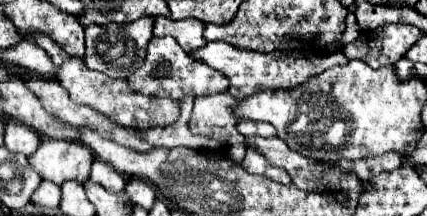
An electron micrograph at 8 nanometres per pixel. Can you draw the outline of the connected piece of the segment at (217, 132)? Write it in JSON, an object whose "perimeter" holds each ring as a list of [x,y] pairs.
{"perimeter":[[[214,94],[214,96],[200,96],[194,102],[194,110],[190,116],[190,130],[194,134],[202,134],[208,138],[218,140],[224,146],[244,144],[244,136],[236,130],[238,116],[232,114],[232,106],[238,100],[230,94]]]}

